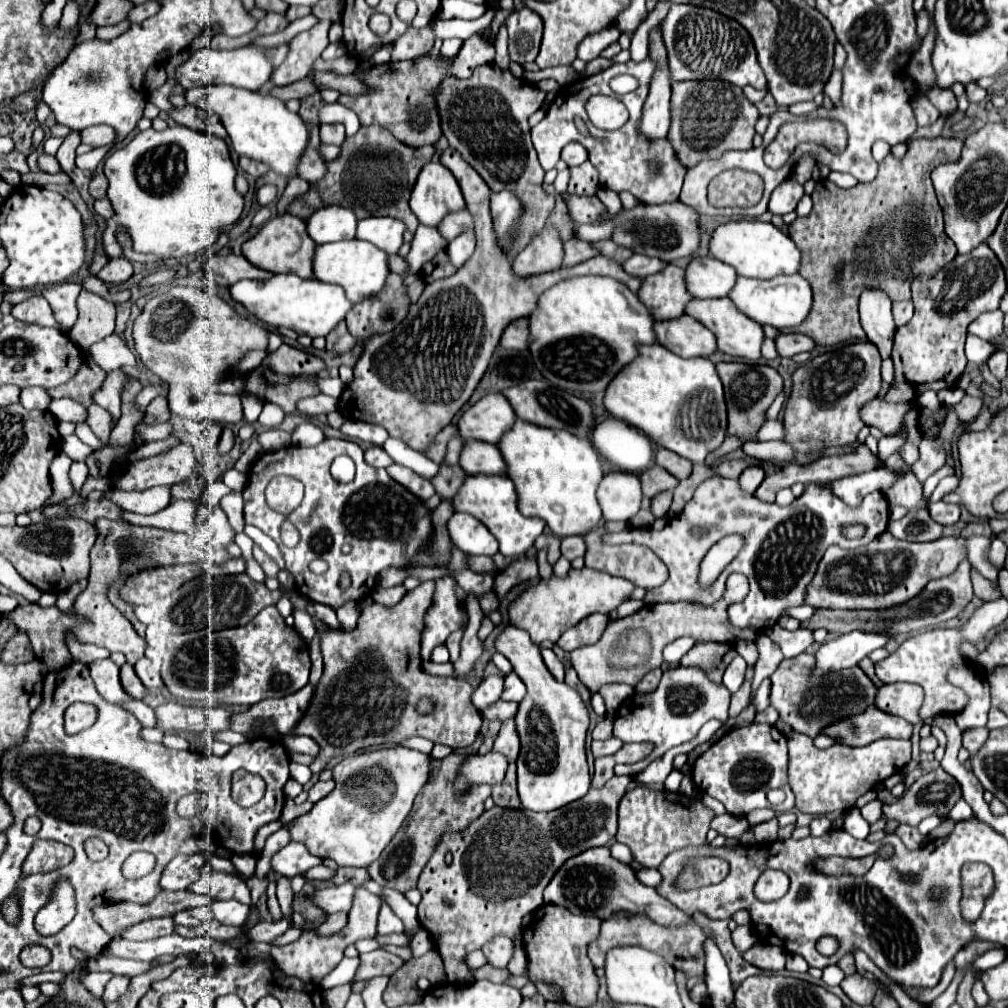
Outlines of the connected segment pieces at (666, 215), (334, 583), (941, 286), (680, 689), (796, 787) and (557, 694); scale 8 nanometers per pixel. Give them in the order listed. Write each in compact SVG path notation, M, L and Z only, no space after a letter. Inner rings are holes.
M680 200L672 204L636 204L632 210L622 208L614 220L612 242L624 246L636 254L646 254L650 258L660 258L664 262L672 262L684 256L692 256L700 244L698 232L698 212L684 206Z
M326 438L312 448L292 444L276 452L264 452L256 458L242 496L246 524L260 528L278 544L286 562L286 570L294 576L296 590L312 602L326 604L334 610L338 610L348 600L358 602L366 598L368 590L376 586L376 576L384 568L408 566L412 554L426 546L428 538L432 536L432 520L430 512L424 508L424 502L414 498L414 494L408 494L408 490L394 482L384 468L368 466L364 462L362 448L352 440ZM340 454L346 454L356 462L356 478L352 484L338 484L330 476L330 464ZM280 474L298 478L306 488L302 504L288 516L272 510L264 498L268 482ZM284 520L290 520L302 534L302 540L296 548L286 548L280 542L280 526ZM344 544L352 546L350 554L340 552ZM314 558L320 558L328 564L324 574L314 574L308 568ZM342 572L350 574L350 586L340 590L338 578Z
M986 244L976 246L970 254L958 254L934 276L916 276L912 280L914 316L894 334L892 360L896 366L896 386L888 392L888 398L916 400L918 390L930 382L938 382L942 388L952 388L966 368L964 338L968 324L982 312L996 310L1004 292L1004 270Z
M676 666L670 670L664 670L662 680L654 692L640 694L634 692L630 698L626 698L616 716L614 716L614 736L622 742L650 742L654 744L654 750L636 764L616 764L614 772L618 776L634 776L642 772L652 760L660 758L666 750L684 744L692 740L702 724L716 718L720 722L726 722L728 718L728 704L730 704L730 692L724 684L714 684L708 674L698 666Z
M792 731L787 737L788 782L796 794L796 808L806 814L846 812L854 806L858 796L874 788L874 784L896 774L912 760L910 740L880 739L864 748L850 748L834 744L826 750L818 750L805 734Z
M506 626L504 632L496 638L494 642L496 652L502 652L514 666L514 672L522 678L522 682L526 684L528 692L524 696L524 700L518 704L518 712L516 712L516 728L520 734L520 756L518 756L518 796L520 802L526 810L532 812L550 812L550 810L558 810L574 800L580 800L582 796L586 796L586 792L590 790L591 775L589 774L588 764L586 764L586 752L584 752L584 740L586 740L586 730L589 729L590 718L589 712L580 698L580 694L576 690L572 690L566 684L560 684L552 678L552 674L548 674L548 668L542 662L540 656L540 648L536 644L532 644L530 636L516 628L516 626Z

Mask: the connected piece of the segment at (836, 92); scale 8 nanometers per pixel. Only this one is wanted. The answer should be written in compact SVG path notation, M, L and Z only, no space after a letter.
M834 66L830 78L828 78L826 86L824 86L824 92L832 98L832 102L838 102L838 98L840 98L840 70L836 66Z

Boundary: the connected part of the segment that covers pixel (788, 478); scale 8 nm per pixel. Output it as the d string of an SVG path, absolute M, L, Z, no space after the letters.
M860 446L856 454L846 454L846 456L826 456L820 458L814 464L808 466L784 466L778 472L770 474L764 478L764 482L758 486L756 496L764 502L774 502L776 500L776 492L780 488L788 488L794 482L802 482L802 484L826 484L826 482L834 482L838 478L844 476L852 476L852 474L860 474L866 468L874 468L880 460L876 456L870 454L868 446Z

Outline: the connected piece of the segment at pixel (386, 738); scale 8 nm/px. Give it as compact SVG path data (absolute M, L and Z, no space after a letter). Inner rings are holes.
M428 580L408 590L394 608L372 602L364 606L364 614L360 614L358 626L352 632L334 632L314 620L316 630L322 632L324 674L316 686L310 710L292 732L318 742L320 754L310 766L312 772L324 770L326 762L334 756L350 756L370 746L398 744L412 736L422 736L454 750L474 744L482 726L480 712L470 702L474 688L464 678L428 676L420 668L420 638L432 596L434 580ZM422 698L434 702L430 714L416 710Z

